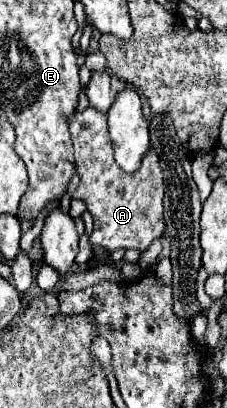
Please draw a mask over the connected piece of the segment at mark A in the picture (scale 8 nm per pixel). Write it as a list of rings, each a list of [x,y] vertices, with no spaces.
[[[87,106],[83,112],[75,110],[69,116],[69,132],[75,146],[75,164],[79,174],[79,184],[71,194],[71,200],[85,202],[87,210],[95,218],[95,228],[89,236],[91,244],[107,250],[133,248],[145,252],[149,244],[155,238],[159,238],[165,230],[165,218],[163,218],[165,188],[157,152],[149,148],[139,170],[135,170],[133,174],[123,172],[113,158],[105,112],[91,106]]]

